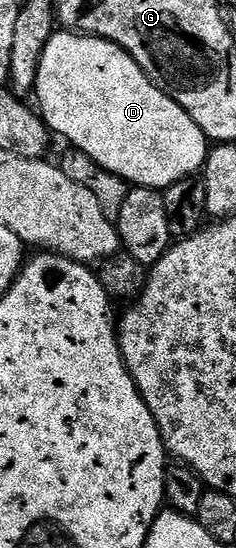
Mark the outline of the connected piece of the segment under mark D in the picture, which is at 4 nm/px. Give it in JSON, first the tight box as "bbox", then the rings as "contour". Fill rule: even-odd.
{"bbox":[33,31,209,191],"contour":[[[55,31],[41,55],[33,97],[39,100],[38,112],[52,134],[60,133],[68,146],[85,151],[89,159],[101,163],[101,167],[120,177],[128,186],[162,191],[181,179],[196,176],[207,162],[209,142],[201,127],[145,76],[120,45],[104,37]]]}

